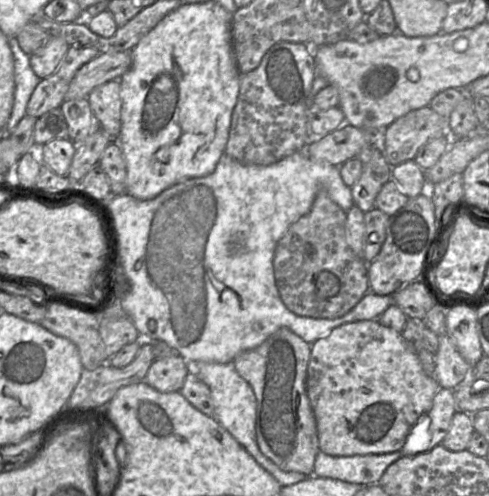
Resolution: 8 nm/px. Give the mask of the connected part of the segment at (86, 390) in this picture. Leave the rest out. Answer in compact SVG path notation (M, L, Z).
M142 339L137 355L127 366L116 368L105 363L93 370L83 369L67 405L106 407L120 388L143 381L153 361L152 342Z

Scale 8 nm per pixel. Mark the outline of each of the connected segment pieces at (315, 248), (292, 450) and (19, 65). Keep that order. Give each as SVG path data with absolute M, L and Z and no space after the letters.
M319 190L309 212L291 224L278 241L273 259L275 283L282 302L291 312L295 313L296 315L326 319L339 318L353 309L369 291L368 263L363 258L359 258L348 245L345 236L345 222L346 212L329 197L326 190Z
M287 327L278 329L259 346L238 354L232 364L237 373L250 385L257 400L256 441L260 451L279 469L313 475L319 450L315 416L307 396L306 380L311 344Z
M16 37L9 38L9 46L14 60L14 102L11 115L6 124L6 137L9 136L19 121L26 116L26 106L41 79L33 72L29 56L22 51Z

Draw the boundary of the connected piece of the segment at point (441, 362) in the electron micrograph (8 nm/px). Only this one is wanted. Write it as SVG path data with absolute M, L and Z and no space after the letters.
M447 334L438 337L434 377L440 387L454 390L468 375L472 366L460 355Z

